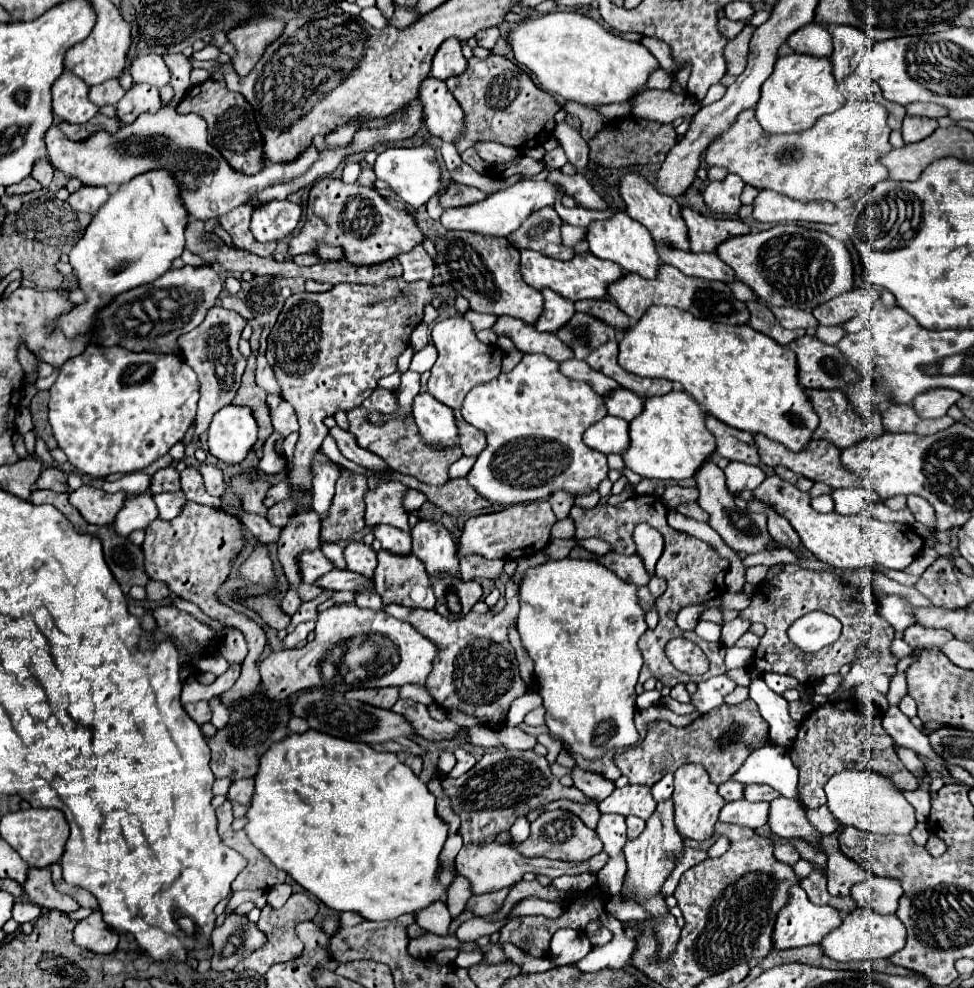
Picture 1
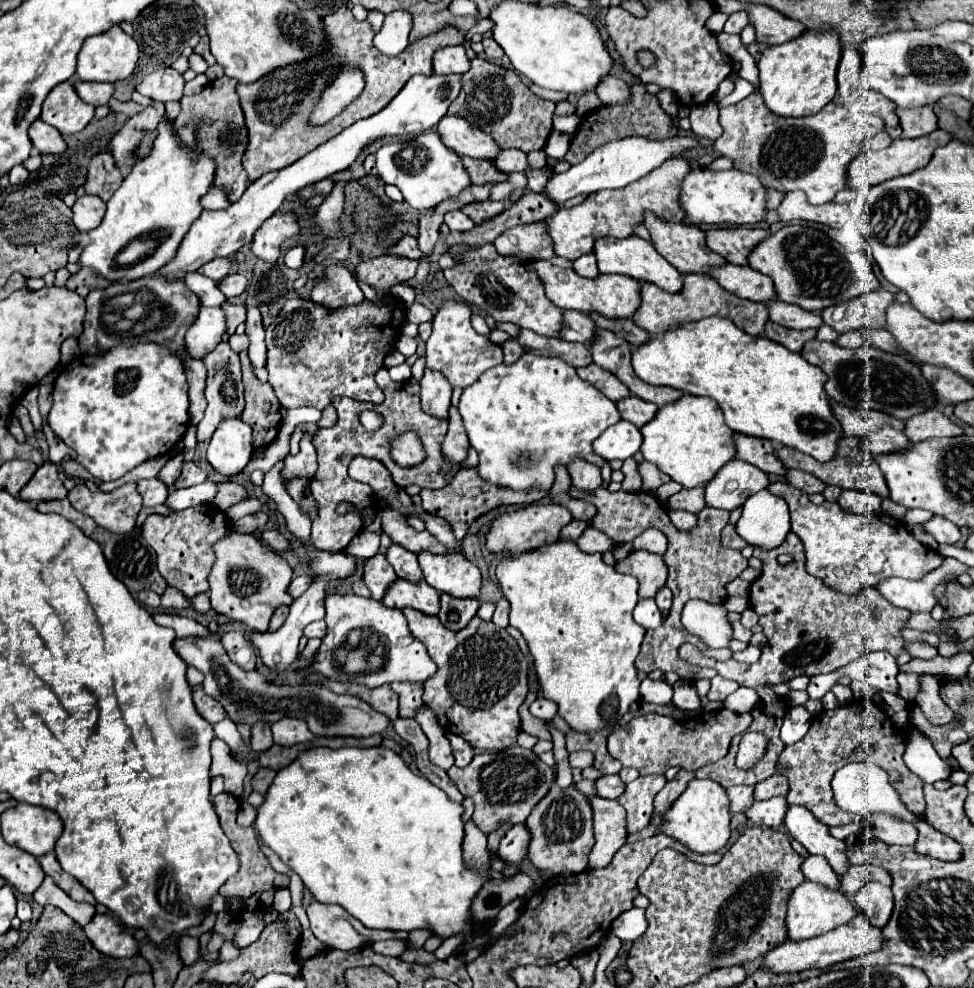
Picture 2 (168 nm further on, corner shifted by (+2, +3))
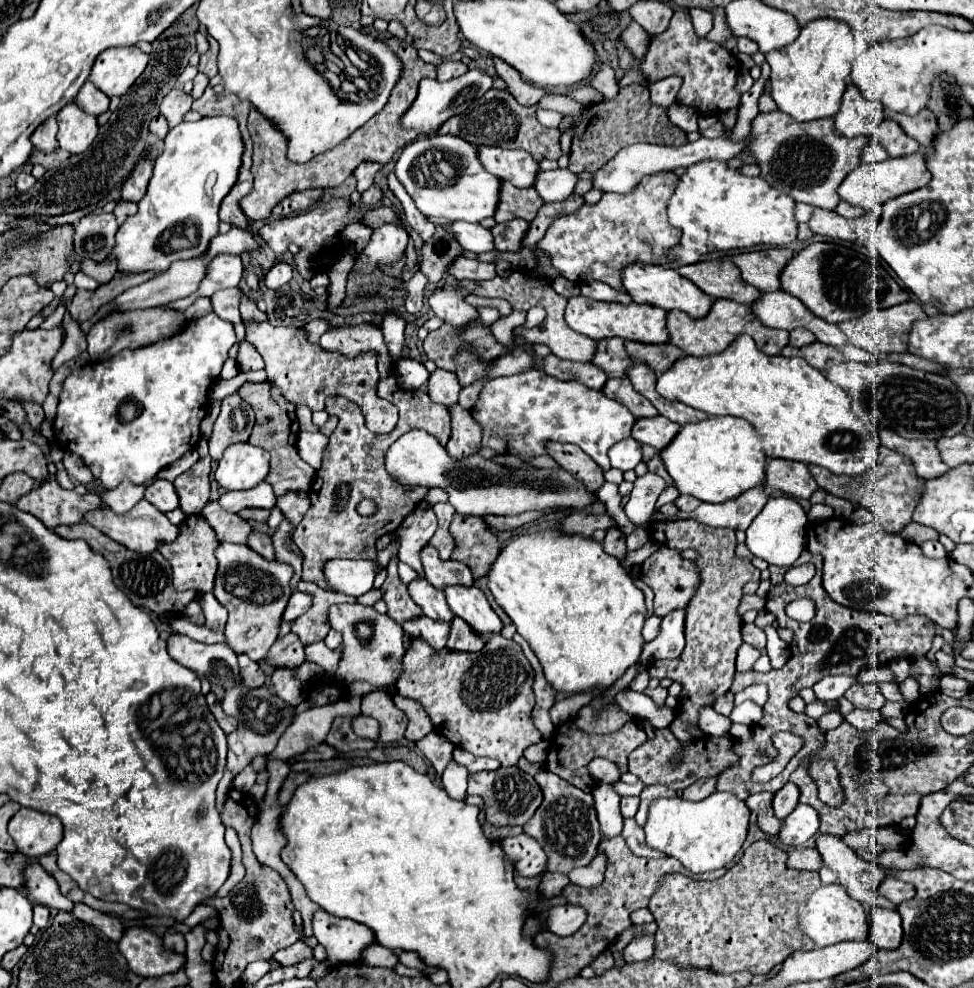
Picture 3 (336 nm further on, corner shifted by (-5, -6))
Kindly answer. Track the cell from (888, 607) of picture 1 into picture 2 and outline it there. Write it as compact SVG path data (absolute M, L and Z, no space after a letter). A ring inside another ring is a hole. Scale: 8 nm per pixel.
M914 612L912 618L908 618L908 628L914 628L914 630L922 630L922 632L928 632L928 630L936 630L936 620L932 620L930 612Z

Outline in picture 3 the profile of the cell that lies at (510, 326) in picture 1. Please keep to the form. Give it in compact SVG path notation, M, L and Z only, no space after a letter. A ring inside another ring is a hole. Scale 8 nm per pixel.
M549 355L543 359L543 369L547 375L563 381L581 381L585 387L593 387L595 391L603 389L603 383L607 381L605 371L595 367L593 363L571 363L563 361L555 355Z

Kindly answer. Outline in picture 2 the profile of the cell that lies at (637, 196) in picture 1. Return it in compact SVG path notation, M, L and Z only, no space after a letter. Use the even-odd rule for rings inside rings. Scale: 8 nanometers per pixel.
M644 212L644 224L650 232L654 248L680 272L694 272L694 274L706 274L710 266L724 264L724 258L716 252L712 252L704 242L704 232L698 226L692 226L688 222L664 222L656 218L656 214Z

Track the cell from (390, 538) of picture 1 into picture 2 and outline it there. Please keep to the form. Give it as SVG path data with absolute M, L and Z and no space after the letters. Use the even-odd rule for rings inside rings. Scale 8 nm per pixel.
M392 544L386 550L386 558L392 564L392 568L396 570L396 574L400 574L400 578L406 578L406 580L412 580L412 582L422 580L422 572L420 572L420 566L418 566L418 560L416 560L418 556L412 554L410 550L404 550L404 546Z

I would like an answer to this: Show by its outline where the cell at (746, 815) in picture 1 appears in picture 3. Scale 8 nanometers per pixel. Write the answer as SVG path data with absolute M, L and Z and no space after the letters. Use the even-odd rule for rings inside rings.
M799 803L795 807L795 811L783 819L783 829L779 833L779 839L783 845L803 845L805 841L809 841L811 837L815 837L819 833L819 815L815 809L811 809L809 805Z

